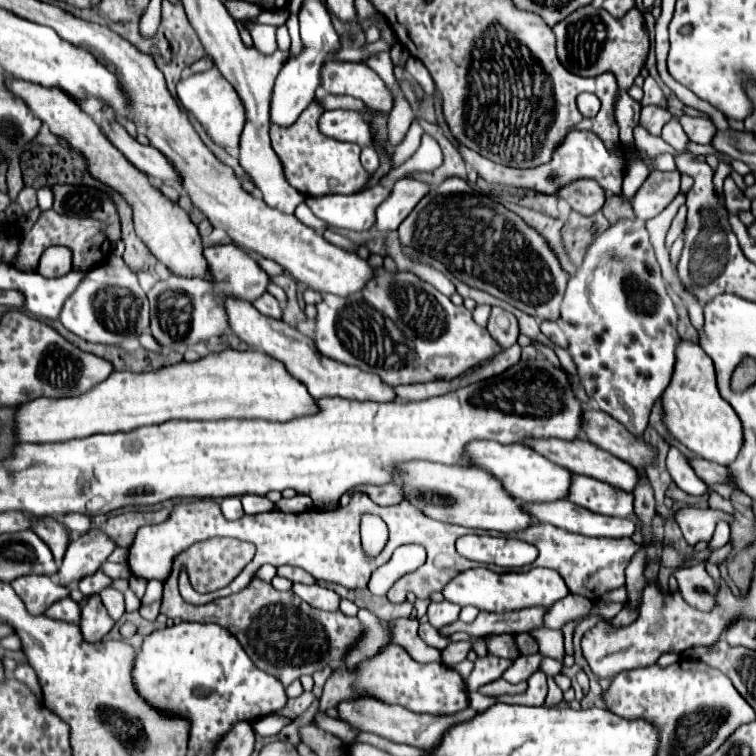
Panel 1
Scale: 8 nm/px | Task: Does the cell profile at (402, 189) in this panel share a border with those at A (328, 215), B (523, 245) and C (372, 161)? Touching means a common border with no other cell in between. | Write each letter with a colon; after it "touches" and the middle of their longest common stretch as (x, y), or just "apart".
A: touches (379, 205)
B: touches (413, 208)
C: apart

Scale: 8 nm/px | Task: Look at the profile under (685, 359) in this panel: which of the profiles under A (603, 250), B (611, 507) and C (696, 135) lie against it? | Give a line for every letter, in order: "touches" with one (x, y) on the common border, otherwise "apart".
A: touches (673, 368)
B: apart
C: apart

